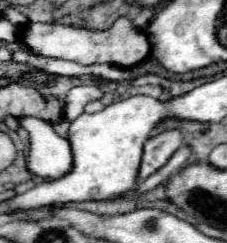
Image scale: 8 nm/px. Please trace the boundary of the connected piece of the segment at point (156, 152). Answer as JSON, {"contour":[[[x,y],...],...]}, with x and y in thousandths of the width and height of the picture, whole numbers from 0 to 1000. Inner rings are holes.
{"contour":[[[727,531],[683,564],[656,564],[630,621],[630,663],[612,695],[612,745],[709,695],[744,646],[806,597],[806,547],[789,531]]]}

